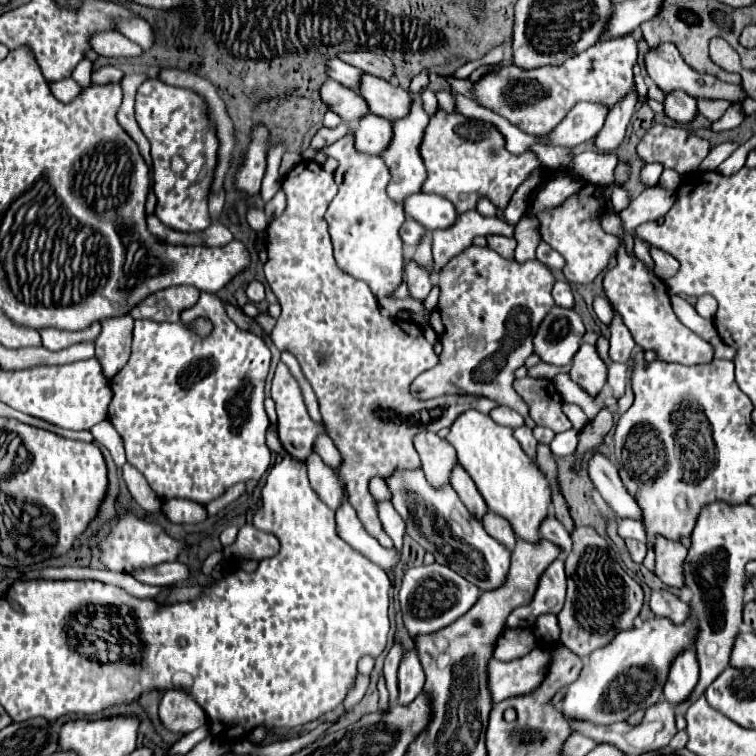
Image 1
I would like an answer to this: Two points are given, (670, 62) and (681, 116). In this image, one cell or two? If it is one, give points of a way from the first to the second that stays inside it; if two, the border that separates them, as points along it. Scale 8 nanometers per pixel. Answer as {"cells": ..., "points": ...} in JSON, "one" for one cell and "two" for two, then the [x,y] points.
{"cells":"two","points":[[666,95],[670,94],[671,92],[674,92],[675,90],[682,90],[683,92],[689,94],[689,96],[692,96],[696,99]]}

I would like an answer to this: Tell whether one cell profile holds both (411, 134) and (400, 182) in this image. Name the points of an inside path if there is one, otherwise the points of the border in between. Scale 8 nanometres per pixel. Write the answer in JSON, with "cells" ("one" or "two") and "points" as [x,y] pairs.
{"cells":"one","points":[[404,158]]}

